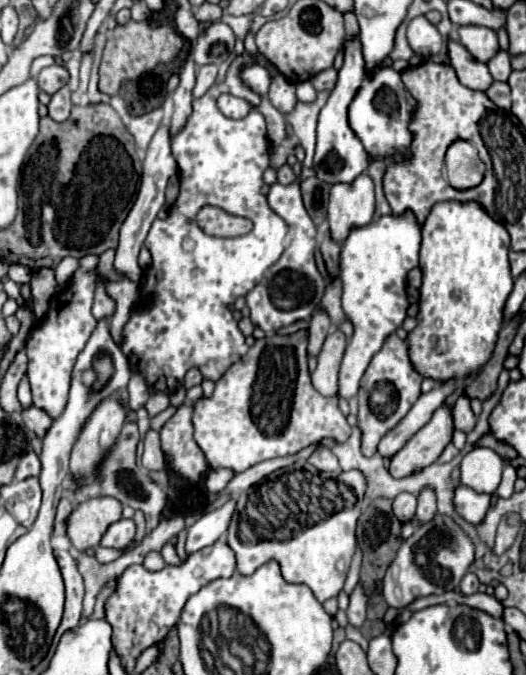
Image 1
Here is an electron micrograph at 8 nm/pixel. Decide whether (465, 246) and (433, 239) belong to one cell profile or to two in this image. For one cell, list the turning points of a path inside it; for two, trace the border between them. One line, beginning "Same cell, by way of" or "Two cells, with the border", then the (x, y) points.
Same cell, by way of (447, 250)

